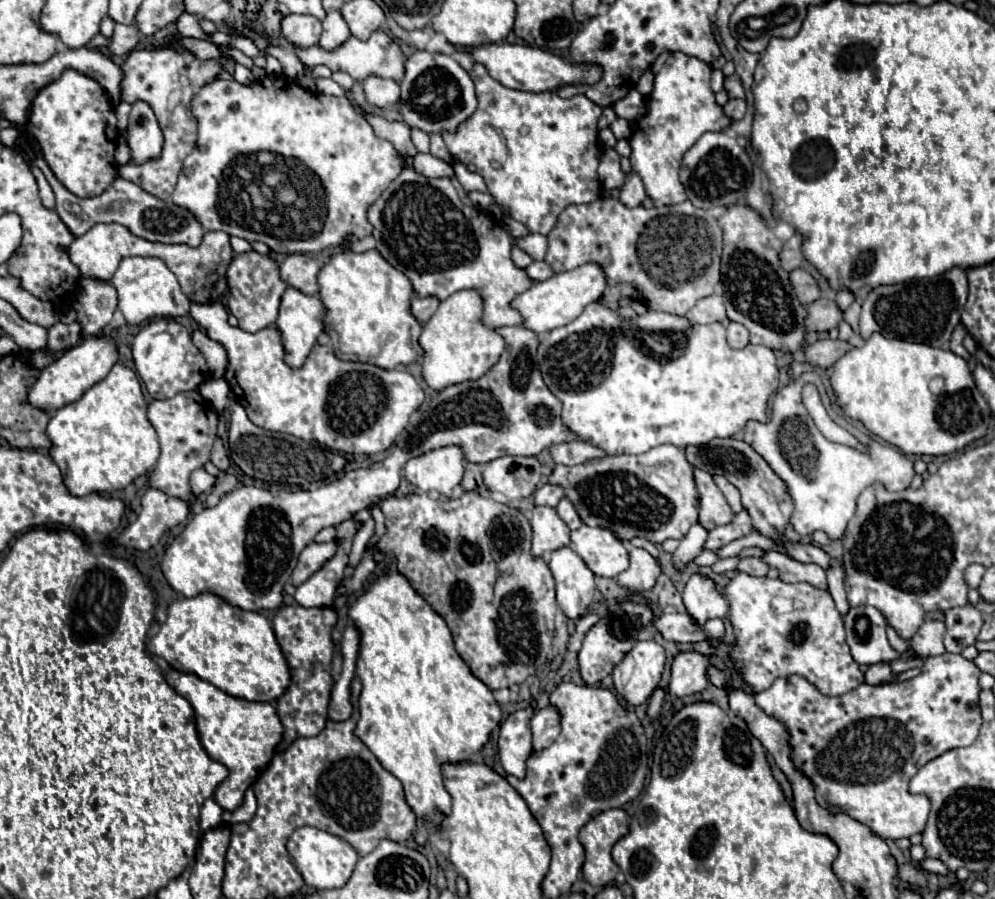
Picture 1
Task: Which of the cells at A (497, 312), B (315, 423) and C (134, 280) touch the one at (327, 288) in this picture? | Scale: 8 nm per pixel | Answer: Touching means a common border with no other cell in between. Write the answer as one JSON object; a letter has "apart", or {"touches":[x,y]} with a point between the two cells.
{"A":{"touches":[397,270]},"B":{"touches":[362,362]},"C":"apart"}

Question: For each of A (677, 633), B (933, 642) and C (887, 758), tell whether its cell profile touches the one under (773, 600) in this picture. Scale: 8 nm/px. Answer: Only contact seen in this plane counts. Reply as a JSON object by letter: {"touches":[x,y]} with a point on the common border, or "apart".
{"A":"apart","B":"apart","C":{"touches":[812,683]}}

